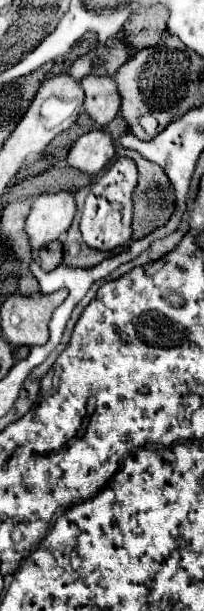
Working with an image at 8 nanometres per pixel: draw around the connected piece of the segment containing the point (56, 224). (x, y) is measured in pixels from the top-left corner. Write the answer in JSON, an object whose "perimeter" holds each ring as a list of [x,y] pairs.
{"perimeter":[[[46,193],[34,199],[30,215],[26,219],[26,235],[30,241],[32,253],[44,245],[56,241],[66,229],[76,213],[76,203],[70,193]]]}

